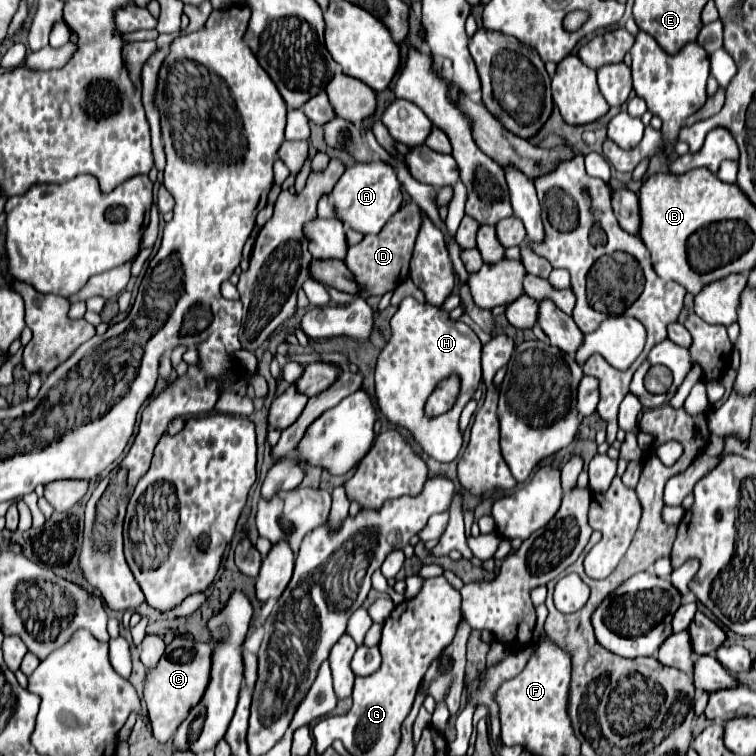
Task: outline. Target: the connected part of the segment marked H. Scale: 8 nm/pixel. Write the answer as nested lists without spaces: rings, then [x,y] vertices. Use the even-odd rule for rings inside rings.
[[[406,297],[398,311],[392,317],[392,337],[386,343],[386,347],[382,349],[380,357],[378,357],[378,365],[376,365],[376,399],[378,405],[382,409],[382,413],[386,415],[386,419],[390,419],[394,425],[398,427],[406,427],[408,431],[412,431],[414,441],[424,449],[424,453],[428,453],[430,457],[442,461],[442,463],[450,463],[458,457],[458,451],[462,447],[462,431],[460,431],[460,413],[464,409],[464,405],[470,401],[470,397],[476,391],[476,385],[480,383],[480,349],[482,343],[478,339],[478,335],[462,321],[454,321],[450,319],[448,311],[444,309],[436,309],[434,305],[428,303],[418,303],[414,297]],[[456,375],[460,379],[460,395],[456,399],[456,403],[452,405],[450,411],[436,415],[436,417],[428,417],[424,407],[428,397],[432,395],[432,391],[436,389],[436,385],[448,377]]]

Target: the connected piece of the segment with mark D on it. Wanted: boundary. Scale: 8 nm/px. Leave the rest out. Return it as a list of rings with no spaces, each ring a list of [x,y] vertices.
[[[410,201],[396,215],[388,219],[388,223],[380,233],[366,235],[358,245],[352,245],[348,249],[348,257],[344,259],[344,263],[354,273],[358,285],[364,289],[360,297],[366,299],[372,295],[384,295],[396,289],[408,277],[408,263],[414,251],[418,229],[422,227],[420,215],[422,215],[422,209],[414,201]]]

